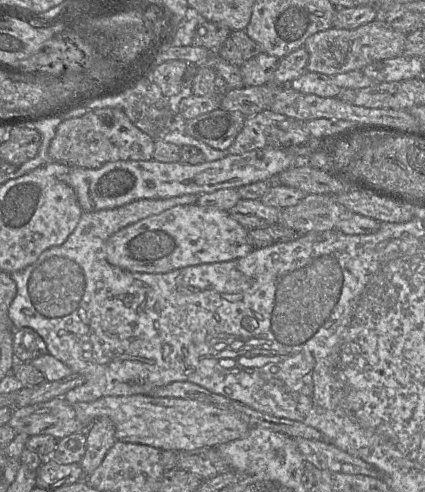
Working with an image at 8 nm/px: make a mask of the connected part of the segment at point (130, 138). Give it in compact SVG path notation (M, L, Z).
M98 108L62 121L49 144L48 154L52 161L93 169L118 160L150 160L154 149L155 139L137 128L123 110Z

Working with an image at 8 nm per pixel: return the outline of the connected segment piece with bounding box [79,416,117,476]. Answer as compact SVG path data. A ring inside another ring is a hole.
M102 416L86 428L86 452L79 462L85 475L90 475L100 466L110 448L117 441L113 421Z

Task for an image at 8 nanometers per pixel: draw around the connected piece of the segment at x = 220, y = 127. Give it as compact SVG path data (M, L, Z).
M217 108L185 121L185 131L193 138L226 151L243 128L246 117L238 111Z

